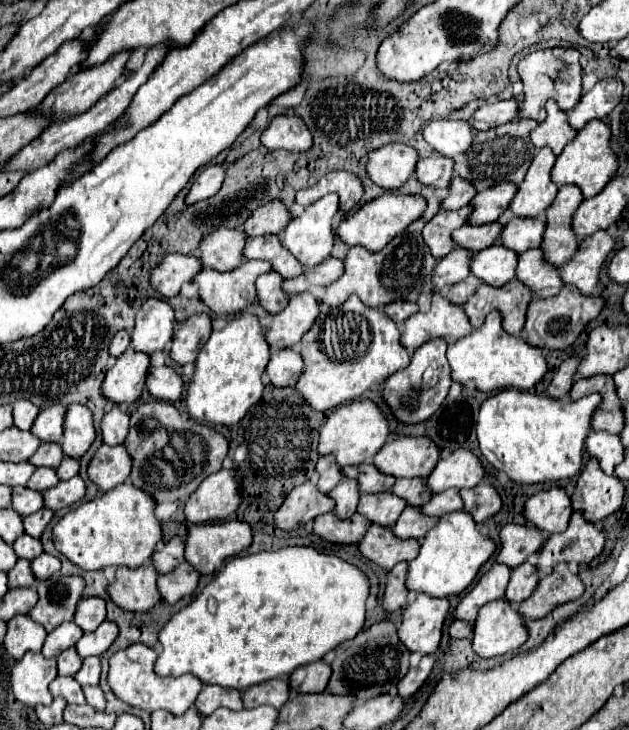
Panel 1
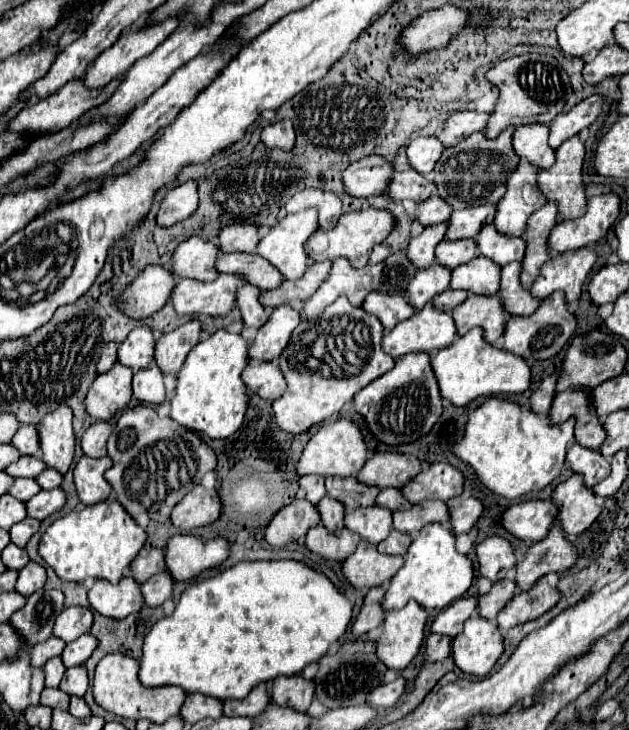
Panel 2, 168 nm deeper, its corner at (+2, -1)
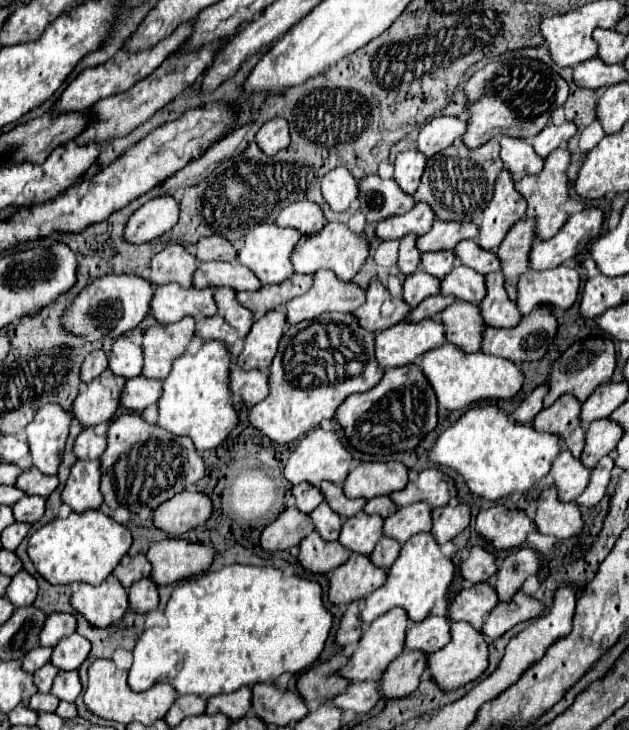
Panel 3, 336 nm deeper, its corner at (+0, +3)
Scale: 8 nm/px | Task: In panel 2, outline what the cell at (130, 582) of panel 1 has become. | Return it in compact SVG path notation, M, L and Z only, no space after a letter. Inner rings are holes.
M130 576L122 578L118 584L96 580L88 590L88 604L90 610L116 620L136 614L144 606L140 584L134 582L134 578Z

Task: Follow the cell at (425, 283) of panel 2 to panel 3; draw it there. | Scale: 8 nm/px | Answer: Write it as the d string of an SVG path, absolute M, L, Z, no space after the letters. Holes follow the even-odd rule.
M416 270L410 274L404 282L404 300L416 308L424 298L440 292L440 278L432 278L430 274L424 274L424 270Z

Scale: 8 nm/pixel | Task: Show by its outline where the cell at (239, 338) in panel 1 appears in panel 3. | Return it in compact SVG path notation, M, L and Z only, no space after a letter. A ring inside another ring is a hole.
M208 340L196 354L182 354L176 358L172 372L164 380L164 392L158 402L158 426L172 434L190 436L198 452L216 448L238 424L238 412L232 404L228 386L232 354L220 340Z

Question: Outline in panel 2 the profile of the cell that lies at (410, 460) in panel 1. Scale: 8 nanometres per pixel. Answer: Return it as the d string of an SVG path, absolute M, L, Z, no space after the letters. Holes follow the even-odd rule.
M374 452L362 470L358 472L358 482L378 488L402 488L406 482L416 478L420 472L420 460L408 454L394 452Z

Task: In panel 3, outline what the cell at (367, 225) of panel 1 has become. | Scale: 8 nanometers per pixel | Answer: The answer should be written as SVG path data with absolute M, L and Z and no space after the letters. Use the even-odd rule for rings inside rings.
M328 222L320 232L310 234L308 238L300 238L296 250L292 252L292 264L294 264L294 272L298 274L314 274L316 270L330 268L336 272L340 280L352 280L356 272L364 266L368 258L368 250L370 244L364 232L352 232L342 222Z

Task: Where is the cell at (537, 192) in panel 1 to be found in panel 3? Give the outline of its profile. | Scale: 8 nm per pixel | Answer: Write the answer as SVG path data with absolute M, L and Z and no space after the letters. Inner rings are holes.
M502 170L496 188L494 188L494 198L486 206L480 222L480 234L478 234L478 244L486 250L496 250L500 242L504 240L504 234L526 216L526 202L520 198L520 192L514 186L512 174L508 170Z

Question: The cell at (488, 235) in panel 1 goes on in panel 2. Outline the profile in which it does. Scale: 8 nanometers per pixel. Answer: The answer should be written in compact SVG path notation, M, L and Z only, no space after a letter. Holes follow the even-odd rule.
M456 240L456 242L440 242L436 246L436 262L448 270L454 270L460 264L470 262L476 256L474 240Z

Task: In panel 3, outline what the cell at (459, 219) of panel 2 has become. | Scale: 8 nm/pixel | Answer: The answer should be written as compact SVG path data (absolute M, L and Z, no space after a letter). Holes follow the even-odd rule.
M434 220L432 230L416 240L422 252L448 250L465 239L476 239L479 228L473 222L440 222Z

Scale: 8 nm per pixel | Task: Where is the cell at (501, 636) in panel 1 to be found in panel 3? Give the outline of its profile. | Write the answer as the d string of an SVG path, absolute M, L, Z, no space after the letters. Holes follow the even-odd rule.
M452 622L450 634L452 634L452 640L448 642L448 646L428 656L428 668L432 672L432 678L444 690L456 690L458 686L464 686L466 682L476 680L488 668L488 642L480 630L474 630L466 622Z

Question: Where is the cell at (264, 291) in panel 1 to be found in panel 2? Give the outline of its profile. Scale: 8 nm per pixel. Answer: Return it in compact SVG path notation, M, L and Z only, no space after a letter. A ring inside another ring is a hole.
M246 284L236 290L236 308L242 314L244 328L246 326L260 328L268 320L266 310L258 302L258 294L260 294L260 290L254 290L254 286L246 286Z

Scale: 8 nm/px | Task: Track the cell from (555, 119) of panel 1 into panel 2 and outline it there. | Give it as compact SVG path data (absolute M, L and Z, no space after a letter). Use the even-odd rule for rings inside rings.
M530 124L530 126L518 126L512 134L512 146L518 158L528 160L532 166L544 170L554 164L554 150L550 150L546 138L548 138L548 126L544 124Z

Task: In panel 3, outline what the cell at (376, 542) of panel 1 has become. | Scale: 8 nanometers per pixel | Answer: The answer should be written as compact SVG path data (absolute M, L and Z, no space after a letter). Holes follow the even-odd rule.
M350 554L344 566L338 566L330 576L330 600L334 604L350 604L366 598L372 590L384 584L388 570L372 564L370 556Z

